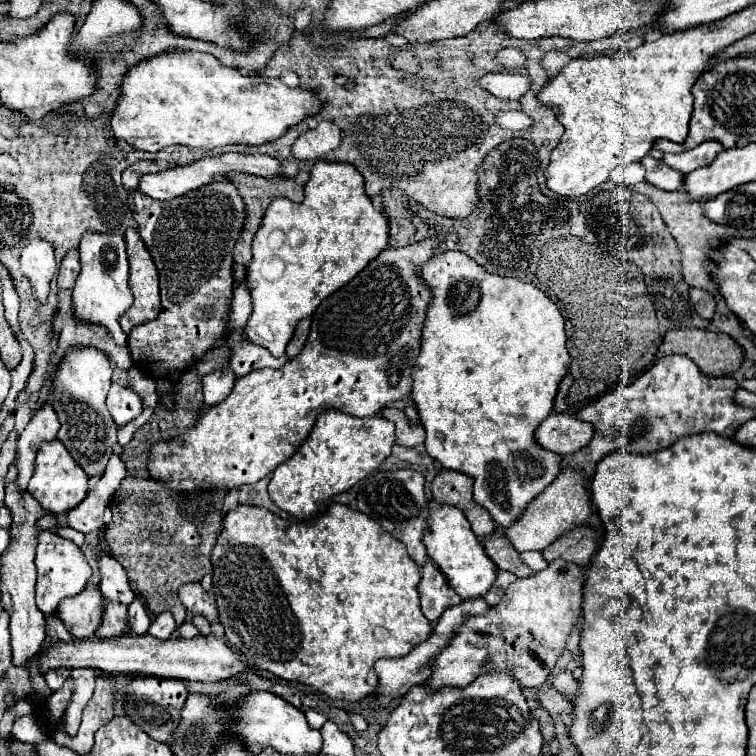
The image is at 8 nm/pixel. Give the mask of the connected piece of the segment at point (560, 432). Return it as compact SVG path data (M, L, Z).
M552 413L536 429L536 441L558 455L574 455L592 441L594 425L578 419L574 413Z

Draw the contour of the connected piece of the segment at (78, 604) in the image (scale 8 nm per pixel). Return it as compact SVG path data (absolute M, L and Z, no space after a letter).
M88 585L80 595L60 601L56 615L64 621L68 631L78 639L92 639L102 625L104 597L98 585Z

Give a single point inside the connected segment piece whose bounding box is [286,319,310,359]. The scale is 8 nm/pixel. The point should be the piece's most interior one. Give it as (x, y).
(300, 335)

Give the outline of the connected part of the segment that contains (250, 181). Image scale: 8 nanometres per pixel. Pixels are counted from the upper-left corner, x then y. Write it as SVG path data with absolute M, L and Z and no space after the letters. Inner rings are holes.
M230 173L228 179L238 187L240 195L244 197L244 203L248 205L248 221L244 223L244 233L240 237L240 243L236 243L236 249L234 249L236 263L248 267L252 263L252 239L272 199L280 195L300 203L304 199L304 187L300 187L294 179L288 179L288 177L264 179L248 173Z

